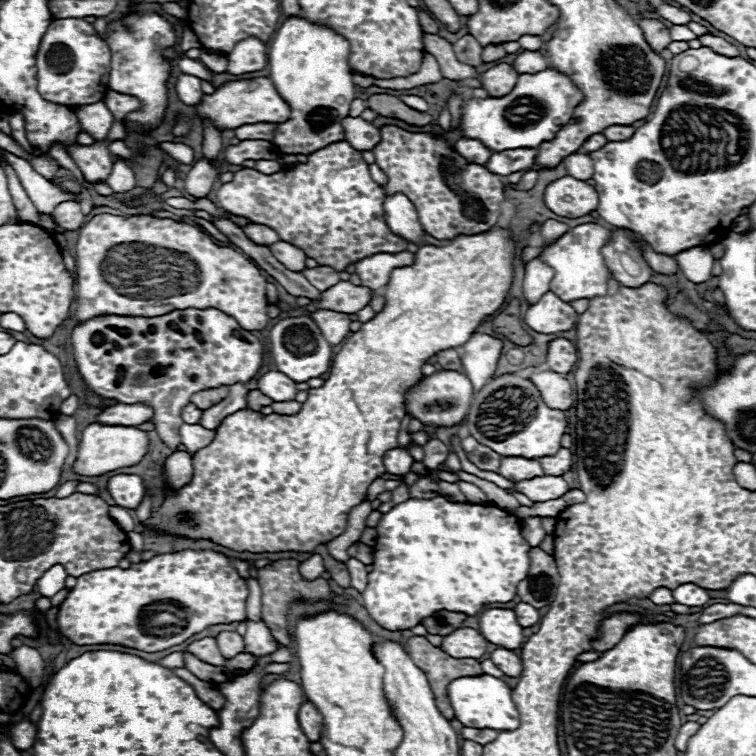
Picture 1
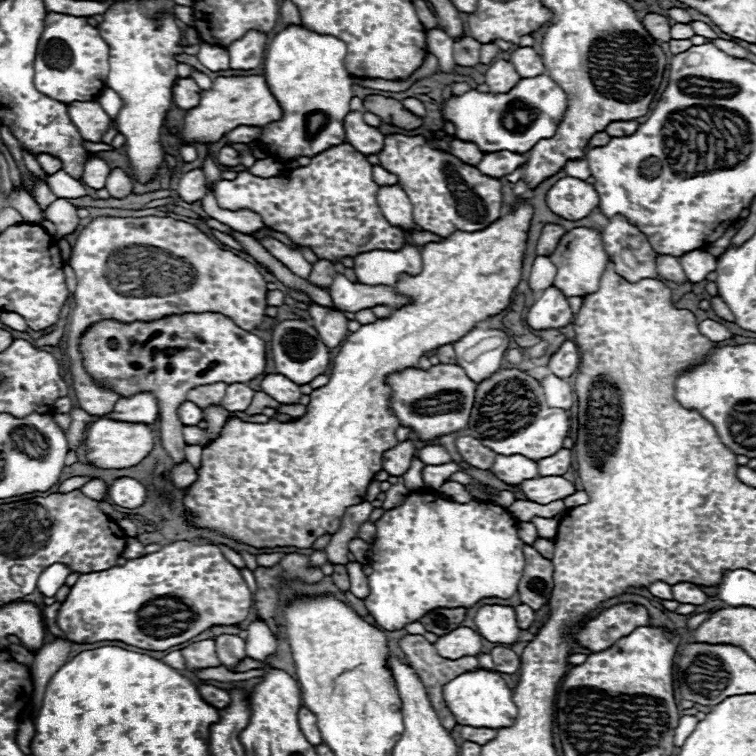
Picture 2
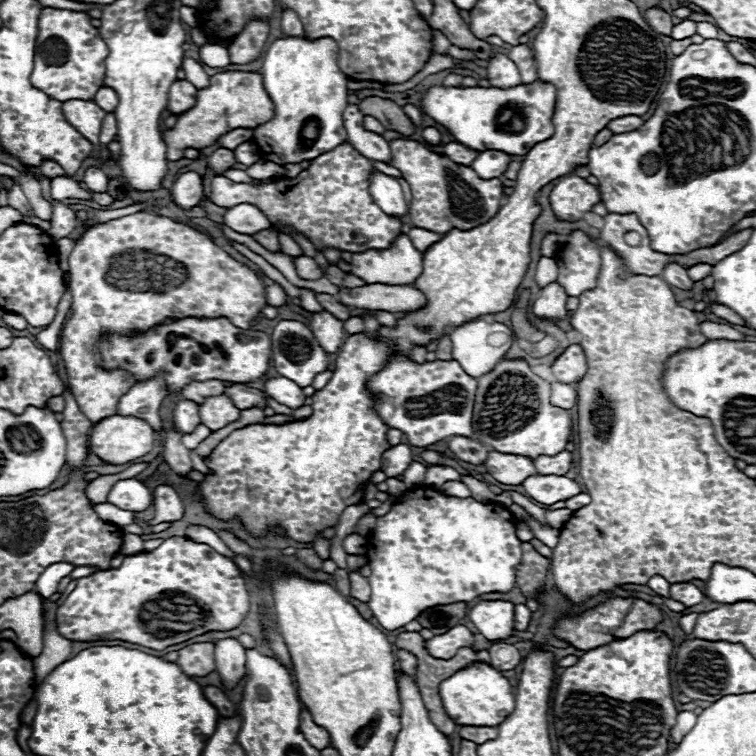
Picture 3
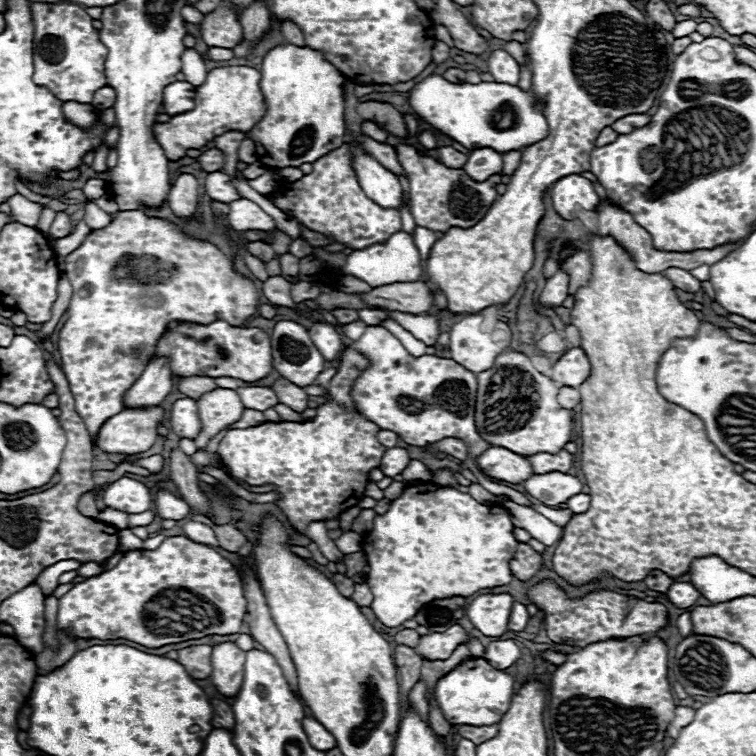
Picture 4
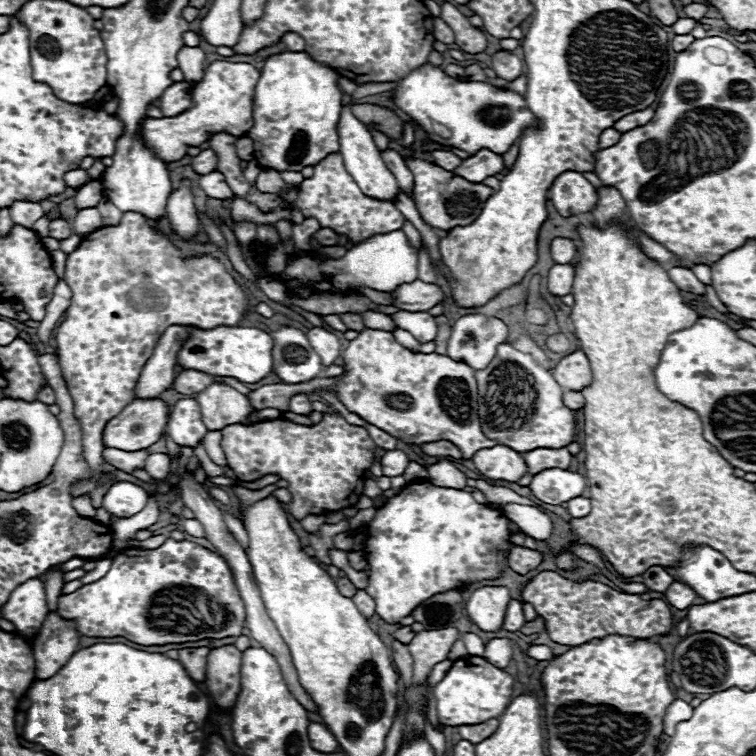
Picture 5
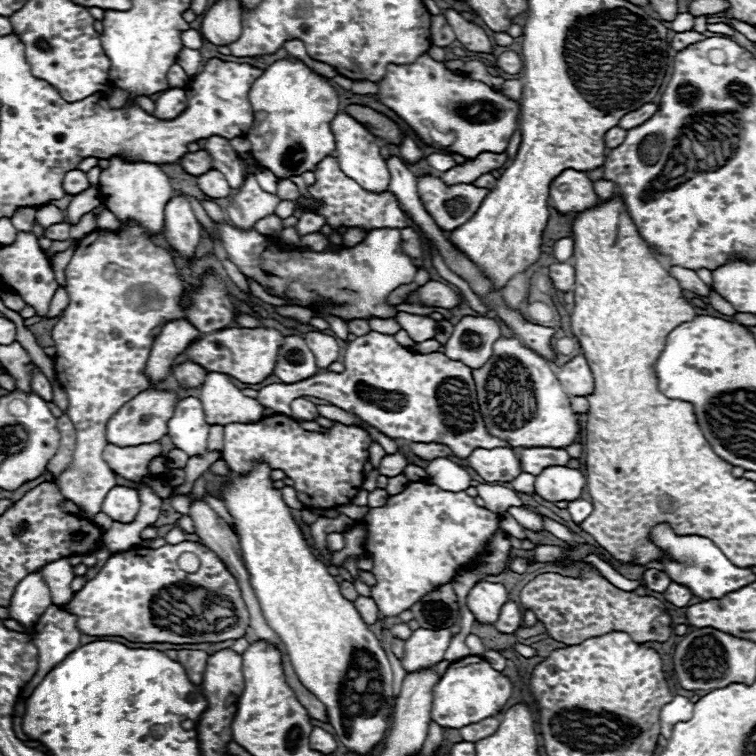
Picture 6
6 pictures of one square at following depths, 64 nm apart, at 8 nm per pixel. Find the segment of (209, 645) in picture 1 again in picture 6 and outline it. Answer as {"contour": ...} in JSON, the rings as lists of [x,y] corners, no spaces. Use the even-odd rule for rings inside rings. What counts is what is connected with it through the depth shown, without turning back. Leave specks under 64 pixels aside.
{"contour":[[[180,650],[178,652],[178,662],[184,666],[188,678],[194,684],[202,682],[206,660],[208,660],[208,652],[204,652],[204,650]]]}

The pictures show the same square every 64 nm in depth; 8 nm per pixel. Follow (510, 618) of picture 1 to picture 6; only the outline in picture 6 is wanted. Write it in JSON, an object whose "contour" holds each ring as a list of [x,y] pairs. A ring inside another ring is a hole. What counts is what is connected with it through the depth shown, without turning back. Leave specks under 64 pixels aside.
{"contour":[[[480,582],[472,586],[466,598],[468,610],[480,624],[486,626],[492,626],[498,620],[502,602],[508,602],[508,590],[502,584],[490,584],[490,582]]]}

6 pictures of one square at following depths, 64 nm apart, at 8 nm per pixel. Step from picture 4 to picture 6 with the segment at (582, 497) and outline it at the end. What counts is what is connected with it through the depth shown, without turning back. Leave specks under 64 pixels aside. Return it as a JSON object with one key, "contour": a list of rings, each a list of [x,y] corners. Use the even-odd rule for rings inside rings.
{"contour":[[[578,498],[578,500],[572,500],[572,502],[568,502],[568,512],[570,512],[570,516],[572,516],[572,520],[576,522],[576,524],[580,524],[590,512],[592,512],[592,504],[588,502],[588,500],[582,500],[582,498]]]}

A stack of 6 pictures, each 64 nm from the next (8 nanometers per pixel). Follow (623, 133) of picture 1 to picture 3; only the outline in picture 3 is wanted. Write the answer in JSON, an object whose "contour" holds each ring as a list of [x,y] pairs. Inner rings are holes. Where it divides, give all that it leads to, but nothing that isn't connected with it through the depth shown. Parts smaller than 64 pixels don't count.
{"contour":[[[624,116],[624,118],[618,118],[614,122],[610,122],[606,128],[612,132],[612,134],[622,134],[622,132],[630,132],[630,130],[636,130],[638,126],[642,126],[642,118],[640,116]]]}

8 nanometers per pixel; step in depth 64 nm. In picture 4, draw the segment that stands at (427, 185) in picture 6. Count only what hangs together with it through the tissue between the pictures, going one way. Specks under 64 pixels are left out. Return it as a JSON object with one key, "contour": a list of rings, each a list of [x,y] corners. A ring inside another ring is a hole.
{"contour":[[[398,144],[394,150],[398,154],[400,166],[406,170],[406,176],[410,180],[410,210],[416,226],[434,232],[446,232],[452,226],[470,228],[486,216],[490,202],[498,198],[496,184],[502,184],[502,176],[490,176],[484,182],[476,182],[462,168],[442,166],[442,162],[434,160],[432,156],[420,154],[412,144]]]}

